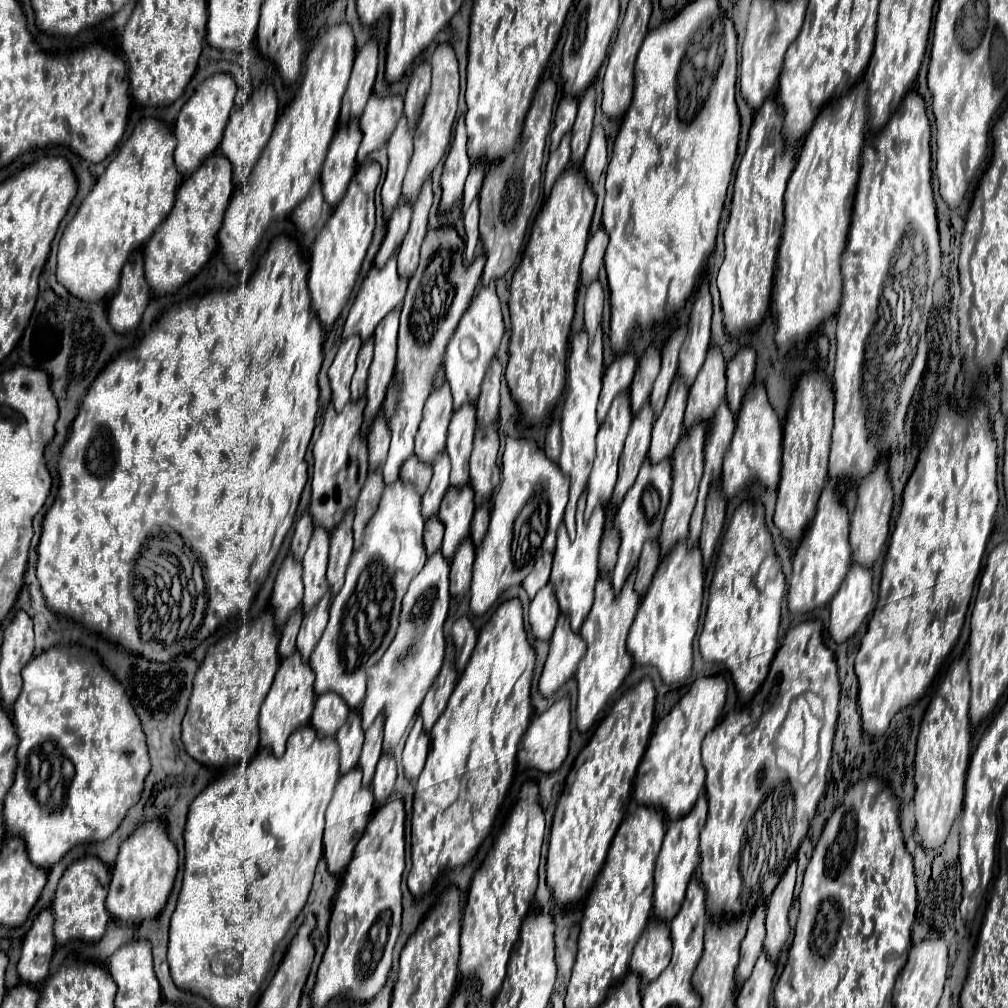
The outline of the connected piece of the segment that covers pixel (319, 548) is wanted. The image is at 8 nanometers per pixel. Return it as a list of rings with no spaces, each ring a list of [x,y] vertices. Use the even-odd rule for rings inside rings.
[[[315,527],[309,541],[307,553],[303,557],[303,611],[307,613],[329,589],[325,571],[327,571],[327,551],[329,551],[329,531]]]

